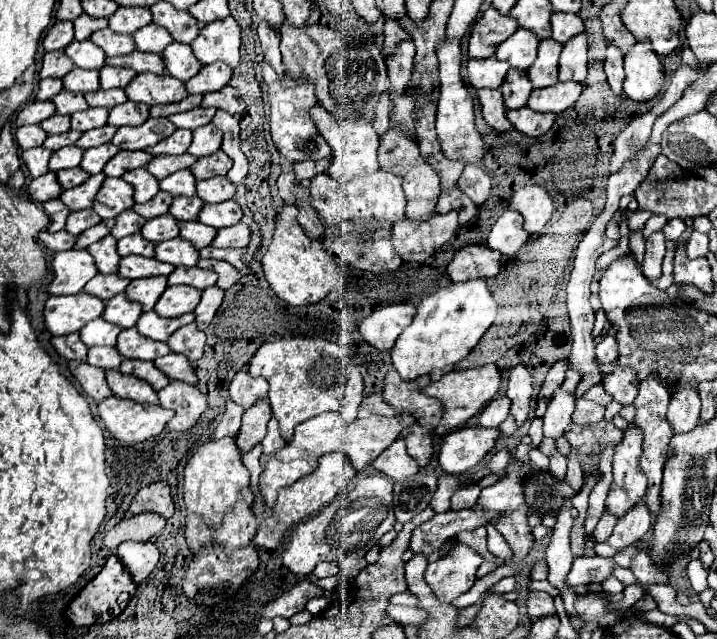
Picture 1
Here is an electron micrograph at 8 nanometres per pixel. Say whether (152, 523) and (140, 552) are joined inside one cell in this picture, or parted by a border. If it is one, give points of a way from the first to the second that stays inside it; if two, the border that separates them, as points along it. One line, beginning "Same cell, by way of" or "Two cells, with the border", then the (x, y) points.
Two cells, with the border (115, 552), (115, 550), (124, 541), (130, 540), (144, 542), (153, 540)

